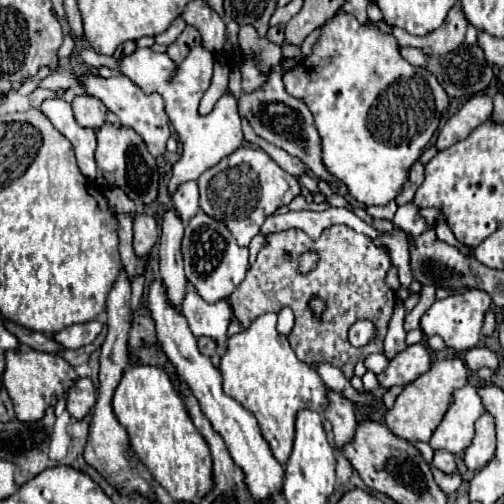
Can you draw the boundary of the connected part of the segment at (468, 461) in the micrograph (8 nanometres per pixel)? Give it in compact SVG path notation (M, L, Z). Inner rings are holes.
M486 412L476 422L476 436L464 454L464 464L468 466L468 470L480 470L494 458L494 454L496 454L494 416Z

